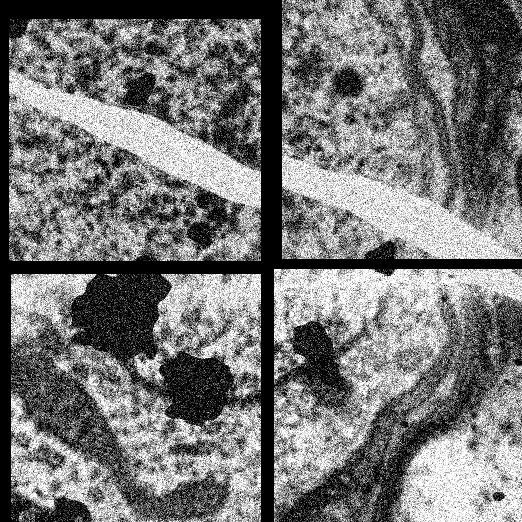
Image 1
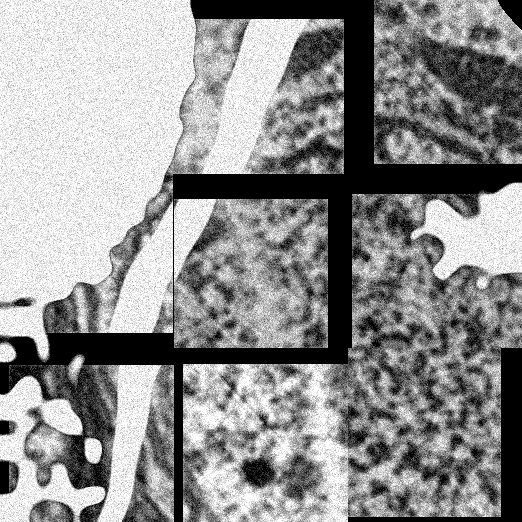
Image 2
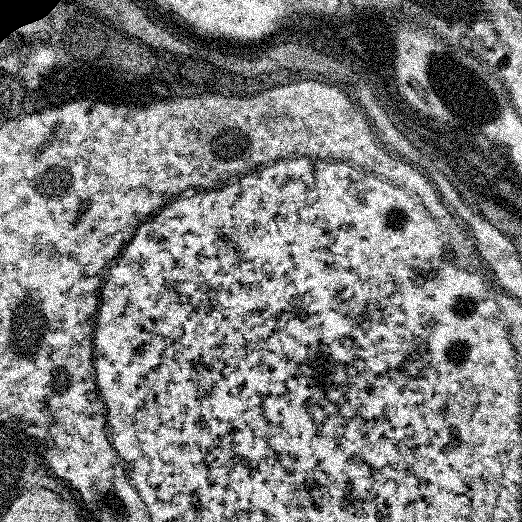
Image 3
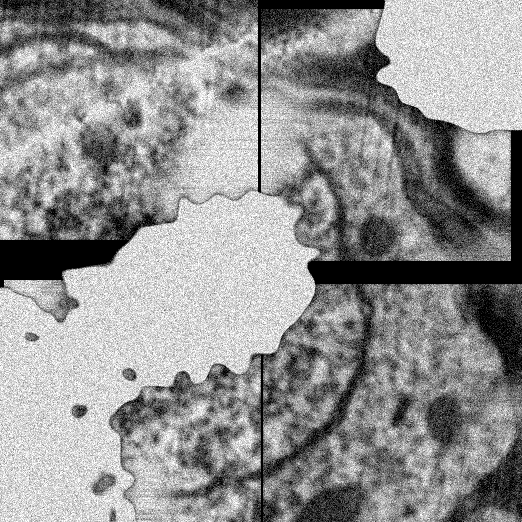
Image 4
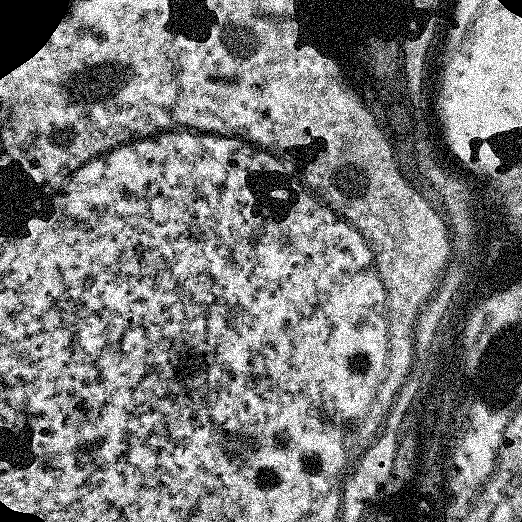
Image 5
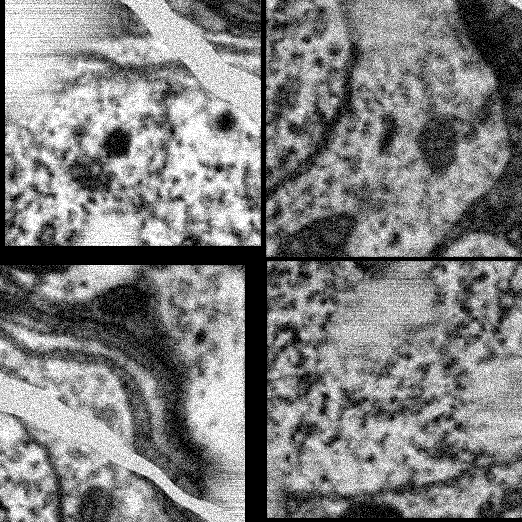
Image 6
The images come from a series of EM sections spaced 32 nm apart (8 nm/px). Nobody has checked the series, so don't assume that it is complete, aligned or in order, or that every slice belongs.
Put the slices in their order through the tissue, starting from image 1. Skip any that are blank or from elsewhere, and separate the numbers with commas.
1, 2, 6, 4, 5, 3

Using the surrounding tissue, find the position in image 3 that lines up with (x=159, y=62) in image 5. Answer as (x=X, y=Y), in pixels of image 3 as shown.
(x=37, y=262)

